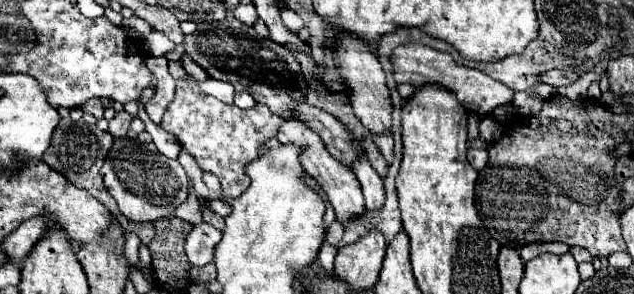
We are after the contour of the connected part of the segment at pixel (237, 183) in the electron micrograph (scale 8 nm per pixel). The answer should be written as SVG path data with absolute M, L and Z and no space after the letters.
M179 79L175 99L165 109L161 127L175 135L183 149L187 149L199 163L203 171L213 173L221 181L223 195L233 199L239 197L249 187L249 177L245 175L245 165L257 157L257 149L265 139L277 135L281 117L269 113L269 107L255 105L253 109L239 109L221 103L215 97L201 93L193 81Z

